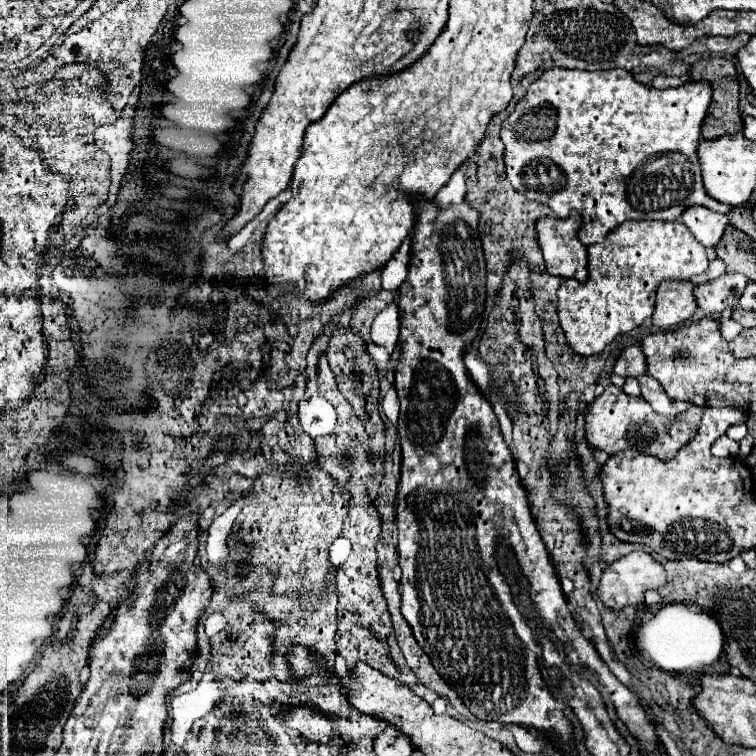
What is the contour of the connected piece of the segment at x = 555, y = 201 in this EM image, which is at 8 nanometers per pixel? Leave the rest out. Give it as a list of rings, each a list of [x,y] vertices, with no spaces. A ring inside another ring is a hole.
[[[550,68],[546,70],[540,78],[536,78],[524,98],[516,104],[516,110],[502,122],[500,138],[504,142],[504,164],[506,164],[506,178],[516,188],[516,192],[524,194],[528,200],[536,200],[540,204],[550,206],[550,210],[558,218],[566,218],[570,208],[578,210],[582,216],[582,226],[578,232],[578,238],[582,244],[590,246],[596,242],[602,242],[608,232],[612,232],[616,226],[628,220],[678,220],[688,206],[704,206],[708,210],[728,214],[730,206],[718,204],[716,200],[710,200],[704,192],[702,186],[702,176],[700,176],[700,162],[696,160],[696,144],[700,142],[700,128],[702,120],[708,112],[708,104],[712,100],[712,88],[708,82],[686,82],[678,88],[666,88],[666,90],[656,90],[648,88],[632,78],[630,72],[624,69],[610,69],[608,72],[588,72],[588,70]]]

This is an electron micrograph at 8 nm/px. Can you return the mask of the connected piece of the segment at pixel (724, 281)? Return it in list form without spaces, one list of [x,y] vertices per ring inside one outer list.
[[[724,274],[712,282],[696,286],[694,298],[704,312],[718,316],[728,304],[738,302],[746,284],[748,284],[748,278],[742,274]]]

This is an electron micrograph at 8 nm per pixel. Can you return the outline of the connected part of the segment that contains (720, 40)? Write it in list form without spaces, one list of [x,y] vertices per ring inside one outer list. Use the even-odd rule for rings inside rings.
[[[740,32],[732,38],[724,38],[724,36],[708,36],[706,38],[706,48],[714,54],[736,54],[742,46],[746,46],[750,40],[748,34]]]

